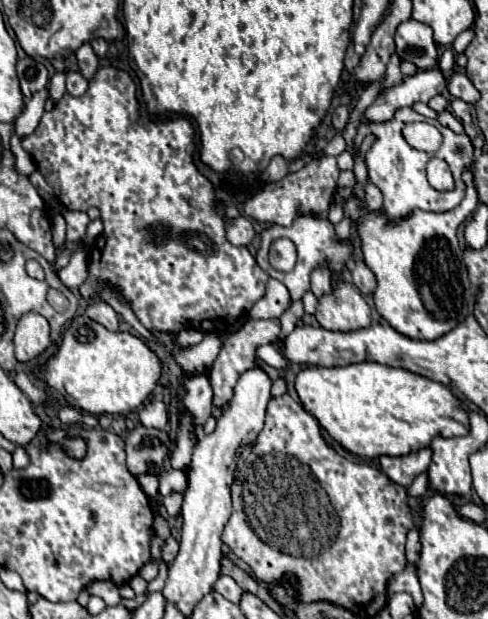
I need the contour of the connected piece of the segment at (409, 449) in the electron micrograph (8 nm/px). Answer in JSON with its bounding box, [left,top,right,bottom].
[295,363,469,457]

